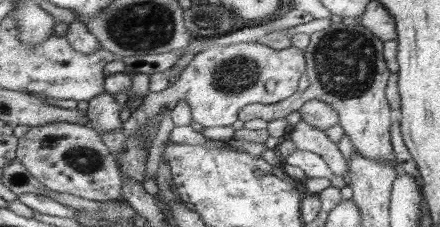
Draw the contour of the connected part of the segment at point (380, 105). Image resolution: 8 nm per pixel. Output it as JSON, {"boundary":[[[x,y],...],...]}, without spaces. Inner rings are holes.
{"boundary":[[[339,22],[311,34],[309,45],[304,50],[310,87],[281,103],[247,105],[240,111],[239,119],[243,122],[263,119],[269,123],[285,118],[290,112],[298,112],[307,101],[318,99],[329,103],[338,111],[339,125],[352,141],[355,151],[368,159],[387,161],[400,167],[401,163],[391,142],[391,127],[394,121],[386,88],[393,73],[385,61],[385,42],[360,23],[344,25]]]}

